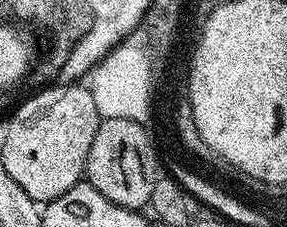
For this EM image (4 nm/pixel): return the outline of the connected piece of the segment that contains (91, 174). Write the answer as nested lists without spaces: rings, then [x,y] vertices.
[[[102,119],[95,141],[91,141],[91,153],[87,153],[84,178],[107,201],[123,209],[141,211],[148,208],[151,189],[155,189],[159,177],[156,159],[154,137],[142,124],[126,119]]]

